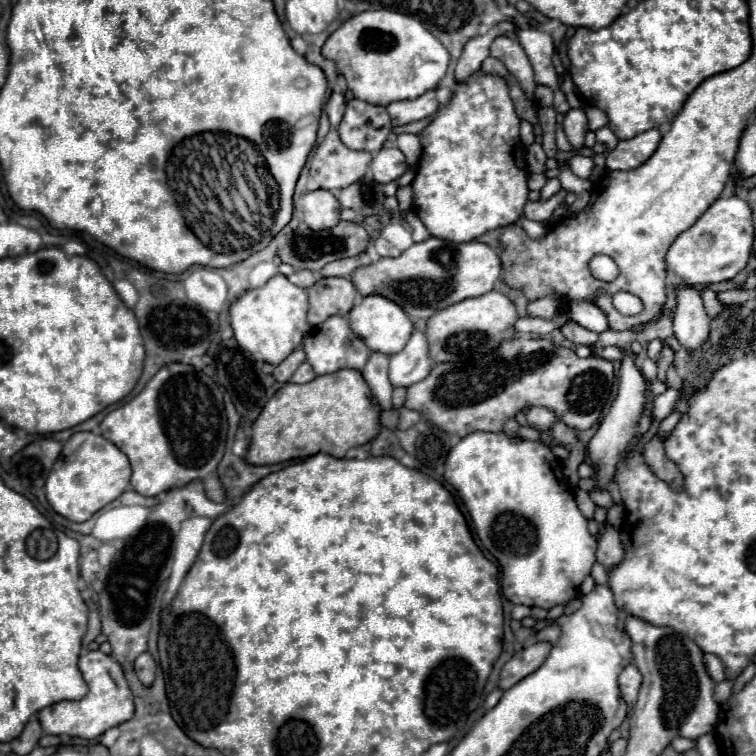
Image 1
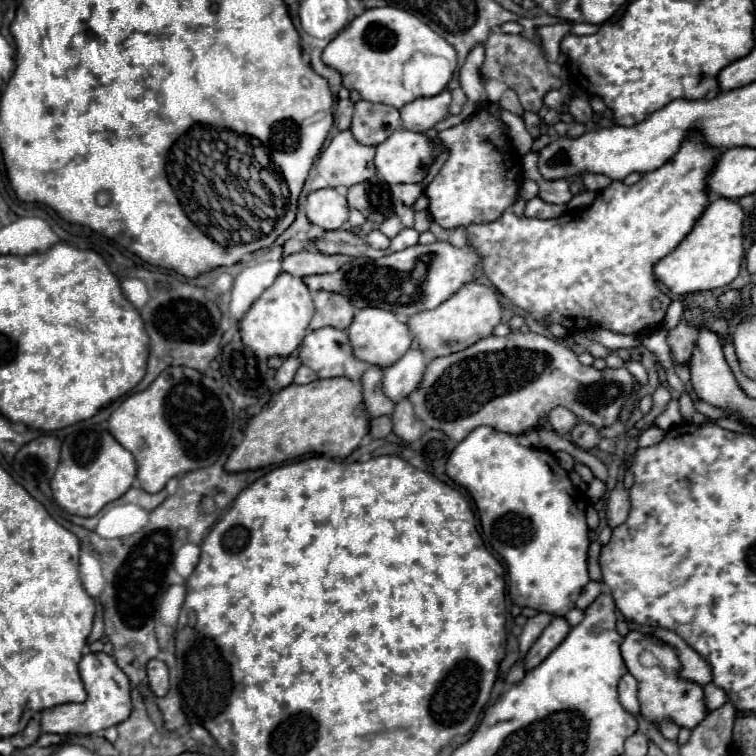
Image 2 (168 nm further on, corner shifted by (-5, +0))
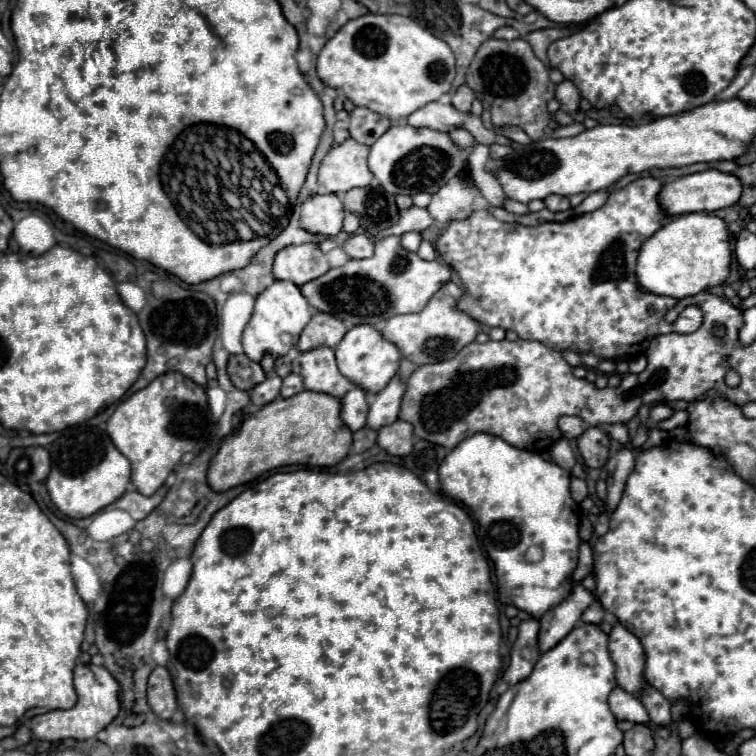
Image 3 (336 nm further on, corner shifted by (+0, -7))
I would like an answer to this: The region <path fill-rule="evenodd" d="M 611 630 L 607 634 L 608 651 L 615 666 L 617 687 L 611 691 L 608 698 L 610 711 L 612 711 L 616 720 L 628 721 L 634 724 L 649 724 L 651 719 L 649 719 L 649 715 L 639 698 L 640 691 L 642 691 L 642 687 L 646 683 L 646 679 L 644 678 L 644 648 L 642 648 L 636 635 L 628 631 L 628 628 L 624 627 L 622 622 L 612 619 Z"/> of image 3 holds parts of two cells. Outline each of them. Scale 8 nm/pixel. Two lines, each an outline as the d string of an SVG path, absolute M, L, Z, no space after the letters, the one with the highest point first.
M612 619L612 631L607 634L608 651L615 666L617 686L639 696L646 683L644 678L644 648L622 622Z
M620 686L611 691L608 703L616 720L628 721L634 724L649 724L651 722L639 696L624 691L624 688Z

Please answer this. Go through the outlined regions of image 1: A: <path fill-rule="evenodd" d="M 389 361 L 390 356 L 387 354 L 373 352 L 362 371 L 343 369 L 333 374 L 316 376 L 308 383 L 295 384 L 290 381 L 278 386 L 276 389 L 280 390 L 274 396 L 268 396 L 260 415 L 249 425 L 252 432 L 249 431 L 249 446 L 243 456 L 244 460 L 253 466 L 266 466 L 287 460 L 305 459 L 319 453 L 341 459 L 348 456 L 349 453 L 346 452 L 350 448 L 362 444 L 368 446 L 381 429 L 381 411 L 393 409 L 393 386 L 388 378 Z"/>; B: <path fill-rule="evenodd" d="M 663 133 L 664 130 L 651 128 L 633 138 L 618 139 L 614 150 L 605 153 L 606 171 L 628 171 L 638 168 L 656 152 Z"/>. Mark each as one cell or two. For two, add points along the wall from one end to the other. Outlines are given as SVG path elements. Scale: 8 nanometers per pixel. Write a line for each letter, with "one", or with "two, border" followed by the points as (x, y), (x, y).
A: two, border (361, 371), (361, 376), (381, 410)
B: one

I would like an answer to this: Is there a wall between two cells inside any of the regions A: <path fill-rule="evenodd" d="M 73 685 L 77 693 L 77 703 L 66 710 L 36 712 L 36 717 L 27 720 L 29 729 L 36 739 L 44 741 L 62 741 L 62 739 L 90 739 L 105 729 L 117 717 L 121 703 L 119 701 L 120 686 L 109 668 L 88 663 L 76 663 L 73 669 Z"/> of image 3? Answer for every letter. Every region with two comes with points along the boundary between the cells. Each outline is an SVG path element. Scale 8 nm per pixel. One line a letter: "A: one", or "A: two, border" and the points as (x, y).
A: one

